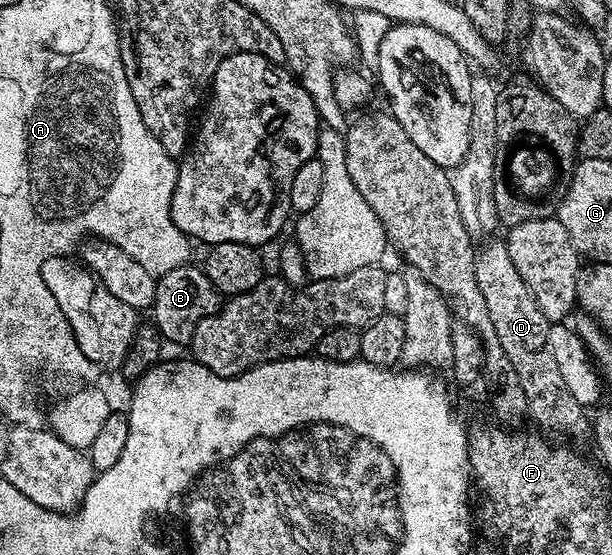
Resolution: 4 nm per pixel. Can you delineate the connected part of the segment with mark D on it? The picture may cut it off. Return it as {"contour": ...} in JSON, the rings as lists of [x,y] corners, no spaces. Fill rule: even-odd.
{"contour":[[[503,239],[492,240],[484,249],[481,247],[476,252],[474,273],[477,274],[478,287],[486,298],[490,317],[495,330],[498,330],[506,358],[510,358],[510,363],[522,382],[528,399],[528,416],[531,423],[536,423],[537,429],[545,428],[540,429],[545,433],[553,432],[548,433],[553,437],[573,436],[574,439],[580,440],[587,432],[589,435],[590,420],[584,417],[585,405],[580,404],[578,398],[574,398],[562,378],[562,370],[558,370],[556,352],[550,342],[553,325],[546,318],[546,314],[542,314],[538,302],[534,302],[526,282],[522,282],[522,274],[518,274],[518,269],[508,253],[507,243]]]}

